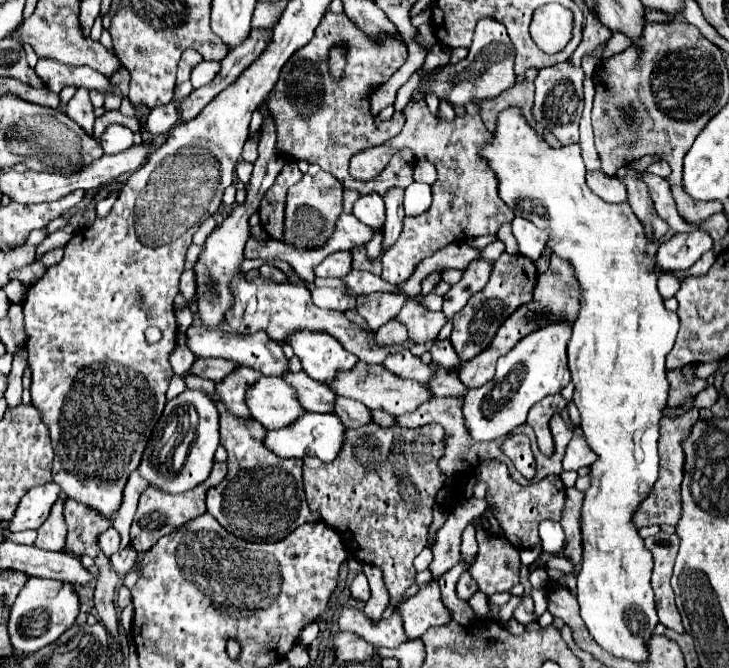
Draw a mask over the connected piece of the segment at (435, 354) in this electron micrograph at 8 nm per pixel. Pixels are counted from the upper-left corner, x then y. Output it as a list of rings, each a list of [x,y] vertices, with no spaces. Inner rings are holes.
[[[440,340],[436,342],[432,348],[430,348],[430,354],[432,354],[432,360],[436,360],[438,364],[446,366],[446,368],[452,368],[452,364],[460,362],[460,356],[456,356],[456,350],[452,346],[450,340]]]

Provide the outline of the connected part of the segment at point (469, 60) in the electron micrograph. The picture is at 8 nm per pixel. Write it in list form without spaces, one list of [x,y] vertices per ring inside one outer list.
[[[482,18],[476,26],[474,42],[468,56],[458,64],[448,64],[440,72],[426,72],[420,78],[420,90],[424,94],[434,92],[440,102],[452,106],[466,106],[468,102],[492,100],[516,82],[514,74],[514,46],[506,34],[506,28],[494,18]]]

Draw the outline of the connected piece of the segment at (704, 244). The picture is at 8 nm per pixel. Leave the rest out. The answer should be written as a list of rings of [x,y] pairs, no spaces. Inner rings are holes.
[[[706,230],[678,232],[666,242],[660,244],[656,254],[656,264],[662,270],[686,270],[690,268],[704,252],[712,248],[712,238]]]

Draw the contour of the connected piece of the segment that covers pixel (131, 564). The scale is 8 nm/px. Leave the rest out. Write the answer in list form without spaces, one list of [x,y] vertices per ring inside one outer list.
[[[126,546],[124,550],[116,552],[116,554],[110,558],[110,564],[112,564],[112,568],[114,568],[118,574],[128,574],[128,572],[134,570],[136,564],[138,564],[138,552],[136,552],[132,546]]]

